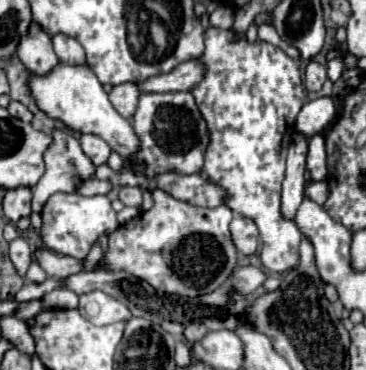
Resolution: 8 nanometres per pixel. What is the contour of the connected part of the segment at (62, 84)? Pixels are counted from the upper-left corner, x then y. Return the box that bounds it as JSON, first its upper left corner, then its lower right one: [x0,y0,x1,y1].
[30,62,140,158]

